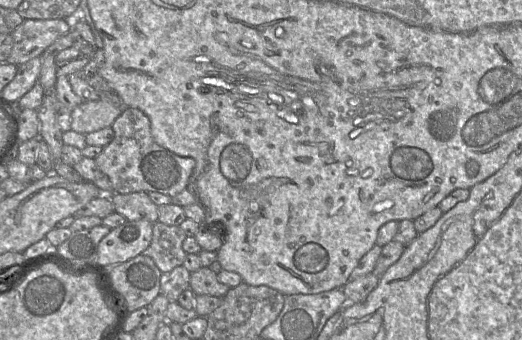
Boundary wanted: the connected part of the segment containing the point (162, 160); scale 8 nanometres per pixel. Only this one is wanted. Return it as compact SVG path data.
M124 107L111 127L113 140L102 148L94 160L109 178L114 193L160 192L173 197L188 188L195 168L194 158L179 156L158 145L151 134L150 120L143 111Z

